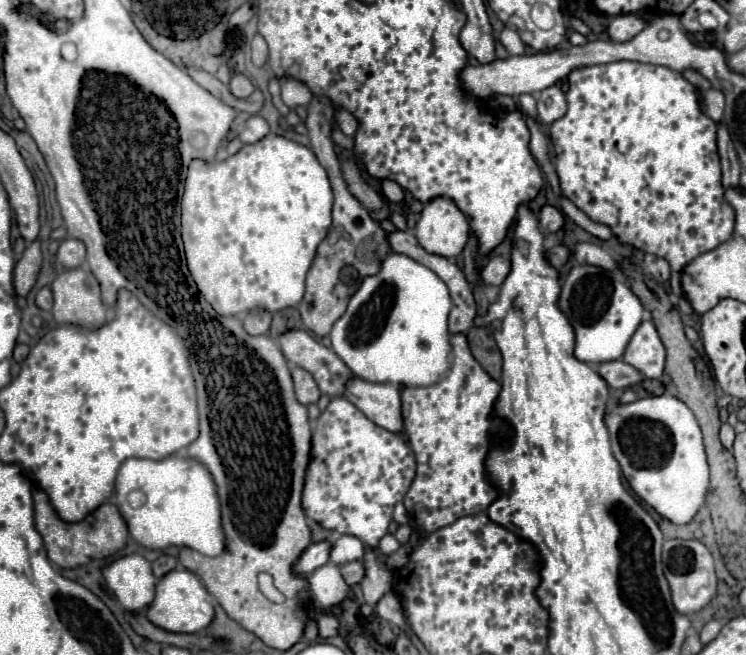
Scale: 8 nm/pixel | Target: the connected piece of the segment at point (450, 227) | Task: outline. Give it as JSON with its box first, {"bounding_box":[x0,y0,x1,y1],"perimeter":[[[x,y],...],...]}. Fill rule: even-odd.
{"bounding_box":[416,197,470,257],"perimeter":[[[446,197],[432,199],[416,225],[420,245],[440,257],[458,257],[468,241],[470,229],[466,215]]]}

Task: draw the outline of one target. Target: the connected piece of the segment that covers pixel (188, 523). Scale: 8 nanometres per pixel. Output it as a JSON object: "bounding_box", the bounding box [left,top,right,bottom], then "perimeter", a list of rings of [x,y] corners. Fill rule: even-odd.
{"bounding_box":[114,457,226,557],"perimeter":[[[166,457],[160,461],[126,459],[118,471],[114,489],[116,489],[116,503],[120,509],[120,515],[124,517],[130,535],[144,547],[148,547],[148,549],[164,549],[170,545],[192,547],[208,557],[216,557],[224,551],[226,541],[224,541],[224,533],[222,533],[222,525],[220,525],[220,501],[216,495],[216,485],[214,485],[208,469],[202,463],[198,463],[196,459],[190,459],[190,457],[182,457],[182,459]],[[136,489],[146,495],[146,501],[142,507],[130,507],[130,503],[128,503],[128,493],[136,491]]]}

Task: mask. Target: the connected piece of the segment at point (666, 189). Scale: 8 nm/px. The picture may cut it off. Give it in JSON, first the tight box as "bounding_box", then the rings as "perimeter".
{"bounding_box":[550,61,728,271],"perimeter":[[[614,61],[606,65],[592,65],[584,69],[576,69],[568,75],[568,111],[564,117],[554,121],[550,125],[550,141],[554,145],[554,163],[556,163],[556,173],[560,177],[560,187],[562,193],[578,207],[582,209],[592,221],[608,225],[612,233],[628,245],[634,245],[636,249],[644,253],[654,253],[658,257],[664,257],[672,271],[682,271],[688,261],[698,257],[700,253],[716,249],[716,245],[724,243],[728,239],[728,223],[724,223],[724,189],[720,183],[720,157],[716,151],[716,141],[714,141],[714,121],[702,111],[700,101],[698,101],[698,91],[694,85],[690,85],[682,73],[672,71],[668,67],[656,67],[656,65],[644,65],[644,63],[634,63],[634,61]]]}

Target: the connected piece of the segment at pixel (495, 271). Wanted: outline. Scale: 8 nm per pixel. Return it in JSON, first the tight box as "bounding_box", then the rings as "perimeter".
{"bounding_box":[480,257,510,285],"perimeter":[[[492,257],[480,271],[484,285],[502,285],[506,275],[510,273],[510,259],[508,257]]]}

